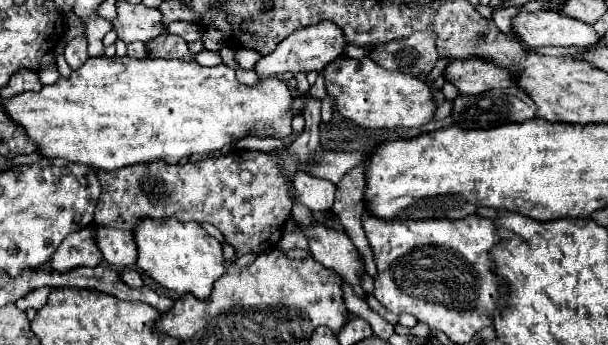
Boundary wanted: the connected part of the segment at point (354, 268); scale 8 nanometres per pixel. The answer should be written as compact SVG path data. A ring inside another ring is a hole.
M323 225L305 229L303 233L309 239L311 255L315 257L315 261L325 265L327 269L331 267L333 271L337 271L345 281L349 281L349 285L353 287L357 297L361 297L365 301L367 293L361 287L361 277L367 275L367 271L365 271L359 251L353 245L353 241L349 239L349 235L343 231L327 229Z

